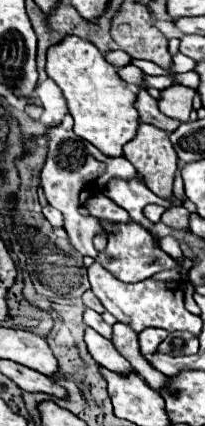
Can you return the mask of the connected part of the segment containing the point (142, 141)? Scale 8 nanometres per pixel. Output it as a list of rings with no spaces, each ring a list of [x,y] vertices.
[[[139,121],[139,135],[123,147],[123,155],[133,163],[149,191],[163,199],[173,197],[177,157],[165,131]]]

